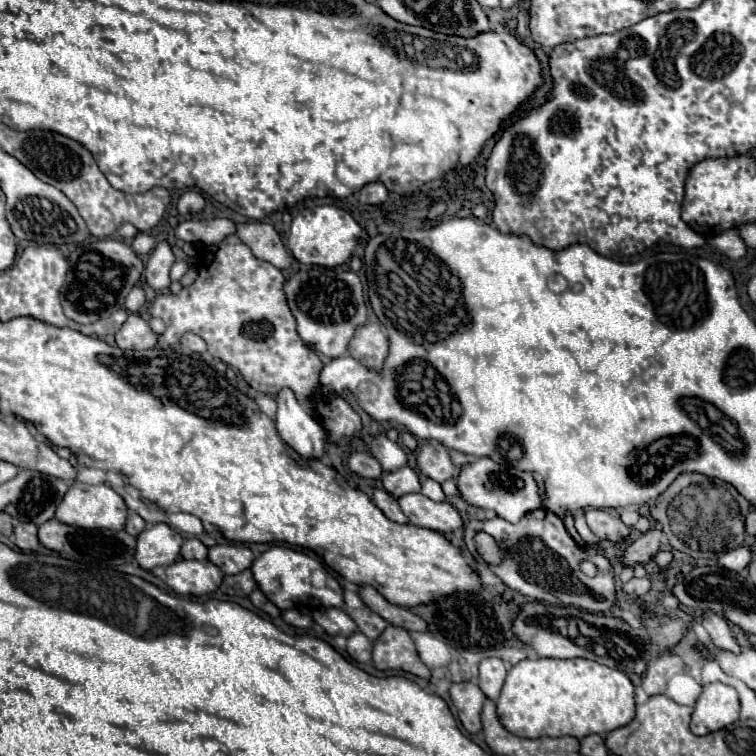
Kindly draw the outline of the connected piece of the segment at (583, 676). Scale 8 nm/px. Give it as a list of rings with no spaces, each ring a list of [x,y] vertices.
[[[582,657],[524,659],[510,669],[496,711],[500,723],[518,737],[570,735],[582,739],[590,733],[610,733],[634,719],[634,685],[626,673]]]

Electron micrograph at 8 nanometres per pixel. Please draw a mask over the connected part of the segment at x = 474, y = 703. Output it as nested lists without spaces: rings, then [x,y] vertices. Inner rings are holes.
[[[466,681],[466,683],[454,683],[450,687],[450,697],[464,729],[468,733],[478,733],[482,727],[480,711],[482,711],[482,703],[486,695],[478,689],[478,685],[474,685],[472,681]]]

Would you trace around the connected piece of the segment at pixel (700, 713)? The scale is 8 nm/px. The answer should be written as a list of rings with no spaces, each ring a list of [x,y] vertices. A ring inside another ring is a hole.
[[[708,683],[696,701],[690,731],[694,735],[708,735],[738,721],[740,703],[736,689],[724,683]]]

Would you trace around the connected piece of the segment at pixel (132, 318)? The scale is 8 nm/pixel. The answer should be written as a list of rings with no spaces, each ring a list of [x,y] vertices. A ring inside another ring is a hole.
[[[130,313],[126,323],[116,333],[116,345],[120,349],[152,349],[156,347],[156,333],[148,327],[148,323],[140,317],[140,313]]]

